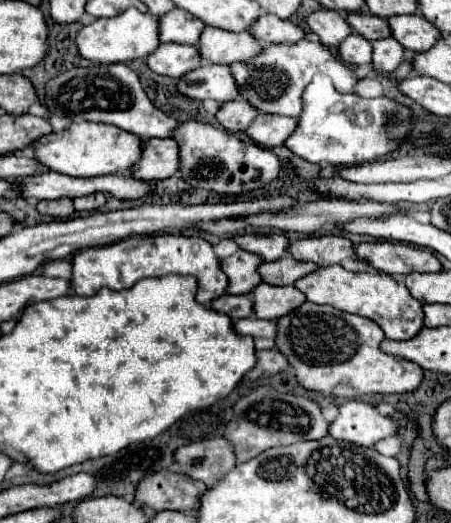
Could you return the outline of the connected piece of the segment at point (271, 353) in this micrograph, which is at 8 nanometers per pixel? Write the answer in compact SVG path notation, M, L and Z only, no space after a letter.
M274 348L274 350L260 350L256 352L256 366L244 376L244 380L258 380L258 378L268 378L278 372L282 372L288 364L286 358Z

